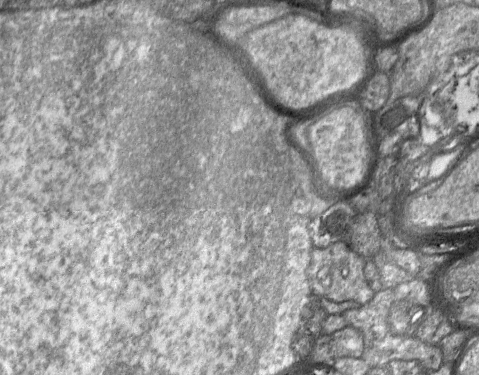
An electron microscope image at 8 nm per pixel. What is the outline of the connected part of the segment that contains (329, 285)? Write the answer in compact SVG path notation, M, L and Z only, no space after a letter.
M335 242L326 248L313 248L307 268L307 277L312 294L333 302L355 301L360 305L368 303L375 292L369 287L365 275L365 259L354 252L346 242Z

